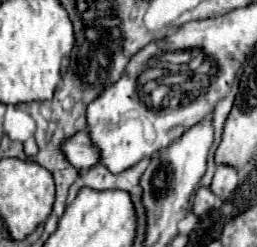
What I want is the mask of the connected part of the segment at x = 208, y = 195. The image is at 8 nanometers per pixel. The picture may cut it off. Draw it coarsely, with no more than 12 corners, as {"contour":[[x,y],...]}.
{"contour":[[198,187],[192,203],[194,215],[202,217],[222,201],[210,187]]}

